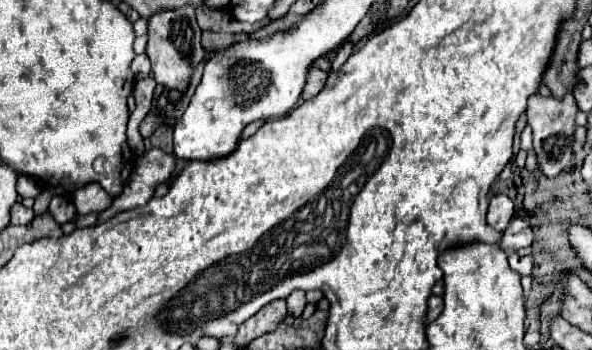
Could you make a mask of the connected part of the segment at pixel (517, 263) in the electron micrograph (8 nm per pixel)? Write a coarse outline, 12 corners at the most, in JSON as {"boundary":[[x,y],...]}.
{"boundary":[[509,255],[509,265],[521,275],[531,275],[531,255]]}

